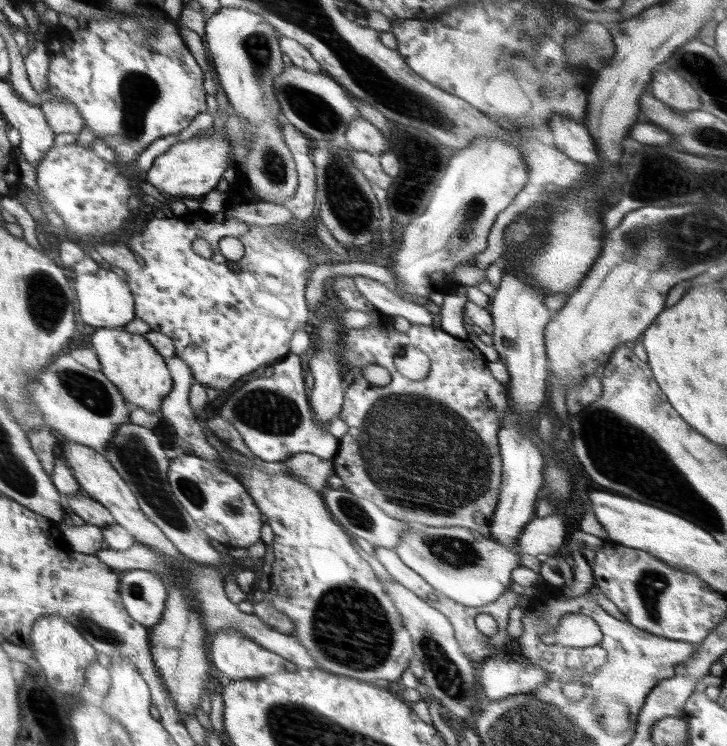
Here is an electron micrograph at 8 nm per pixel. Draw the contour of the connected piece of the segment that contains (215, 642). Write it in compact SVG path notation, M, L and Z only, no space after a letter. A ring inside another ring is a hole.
M231 628L221 630L218 634L215 634L215 638L210 641L210 646L211 661L215 672L224 680L244 680L257 676L267 676L284 670L296 672L296 664L280 658L278 654L270 652L250 640L243 632Z

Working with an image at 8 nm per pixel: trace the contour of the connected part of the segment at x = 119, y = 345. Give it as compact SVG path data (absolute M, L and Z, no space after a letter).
M123 327L102 328L94 332L92 346L100 360L103 378L108 379L131 407L142 408L148 412L160 411L161 402L172 388L172 377L165 359L143 337L129 333Z

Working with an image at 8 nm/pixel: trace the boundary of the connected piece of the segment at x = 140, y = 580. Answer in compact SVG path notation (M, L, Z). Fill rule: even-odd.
M146 570L120 573L119 593L127 613L145 627L156 626L162 618L168 591L164 582Z

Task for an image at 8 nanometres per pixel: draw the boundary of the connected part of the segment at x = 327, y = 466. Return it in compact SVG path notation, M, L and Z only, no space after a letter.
M296 453L283 461L289 472L301 482L315 490L324 490L328 487L328 477L334 474L332 459L322 459L314 454Z

